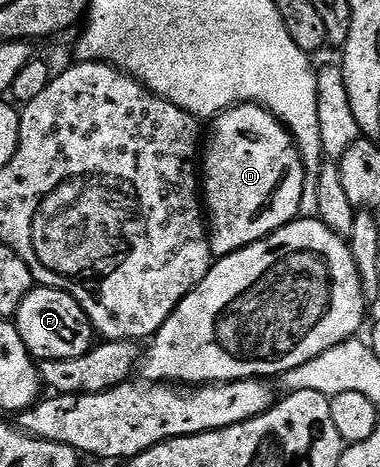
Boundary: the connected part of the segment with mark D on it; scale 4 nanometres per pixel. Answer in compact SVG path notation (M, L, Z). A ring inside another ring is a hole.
M248 104L234 105L231 109L226 109L213 118L211 129L208 129L208 136L204 141L204 152L200 157L200 193L204 198L205 208L208 210L208 232L210 234L210 252L215 258L227 257L252 243L262 241L268 235L272 235L277 229L283 229L299 216L302 207L302 196L306 193L306 164L302 162L302 152L294 142L294 136L282 122L277 121L270 114L264 105Z

